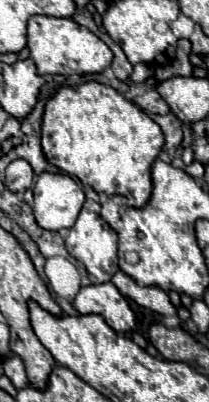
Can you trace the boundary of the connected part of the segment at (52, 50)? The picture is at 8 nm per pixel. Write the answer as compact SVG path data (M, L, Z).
M31 16L27 24L27 46L39 74L97 74L103 72L113 60L113 52L107 48L107 44L89 28L71 18Z

